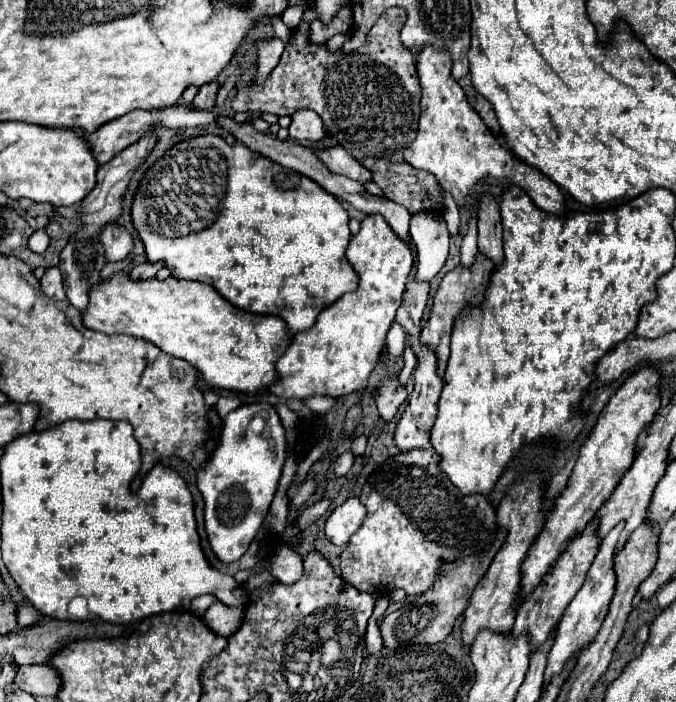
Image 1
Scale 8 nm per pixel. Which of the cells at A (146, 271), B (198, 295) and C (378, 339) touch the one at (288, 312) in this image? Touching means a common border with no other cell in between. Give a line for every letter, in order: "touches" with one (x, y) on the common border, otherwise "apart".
A: touches (157, 261)
B: touches (236, 305)
C: touches (342, 295)

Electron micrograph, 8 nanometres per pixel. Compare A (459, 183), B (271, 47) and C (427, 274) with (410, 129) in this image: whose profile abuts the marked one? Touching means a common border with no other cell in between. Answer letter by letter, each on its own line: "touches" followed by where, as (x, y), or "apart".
A: touches (417, 130)
B: touches (272, 69)
C: touches (426, 210)

